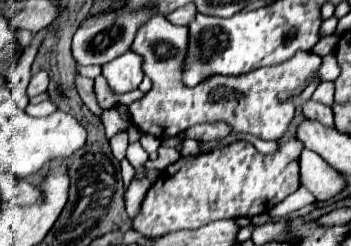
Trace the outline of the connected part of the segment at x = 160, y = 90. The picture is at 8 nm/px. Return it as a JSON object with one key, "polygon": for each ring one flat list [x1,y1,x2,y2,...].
{"polygon":[[162,16,150,18,150,22,138,30,132,50,144,56,142,70,152,80,152,90,128,106,130,118,140,132,152,134,156,138,178,136,180,132,186,132,190,126,196,124,224,122,232,128,232,134,252,134,262,140,278,142,288,132,288,126,294,118,296,100,286,98,282,102,278,94,292,92,308,80,310,84,322,82,318,74,322,56,314,54,312,50,304,50,294,54,294,58,290,62,284,62,282,66,258,68,240,76,216,74,190,88,182,82,188,56,188,26,176,26]]}

